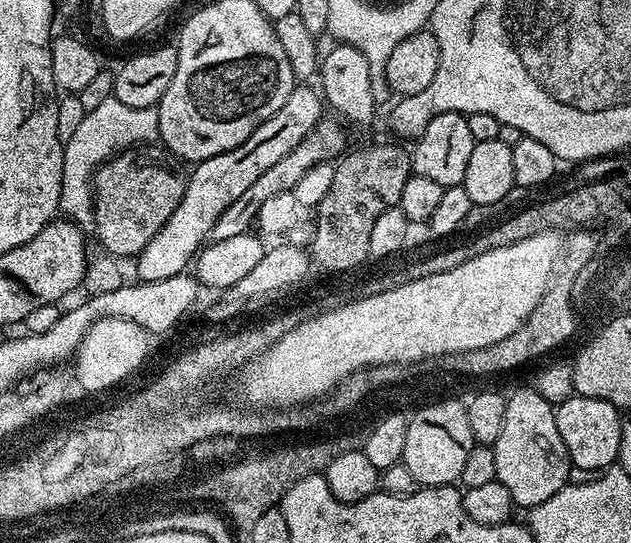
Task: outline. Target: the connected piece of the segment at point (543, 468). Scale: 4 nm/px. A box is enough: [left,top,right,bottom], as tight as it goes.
[494,388,570,508]

